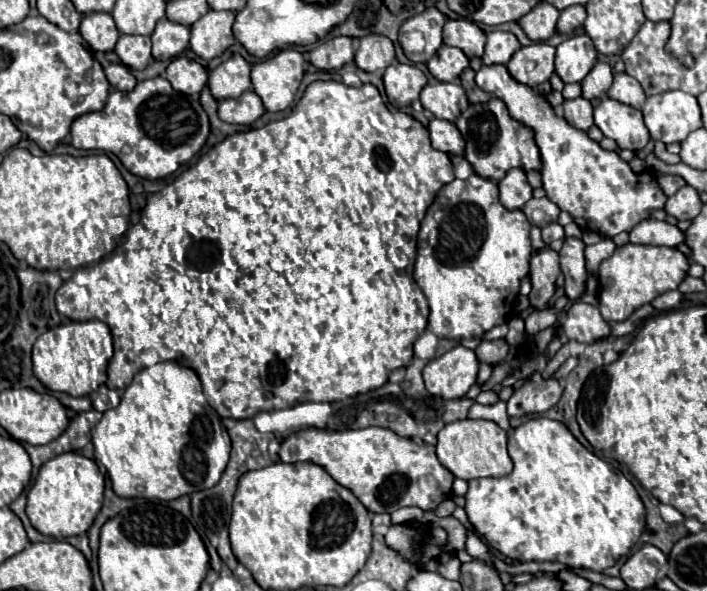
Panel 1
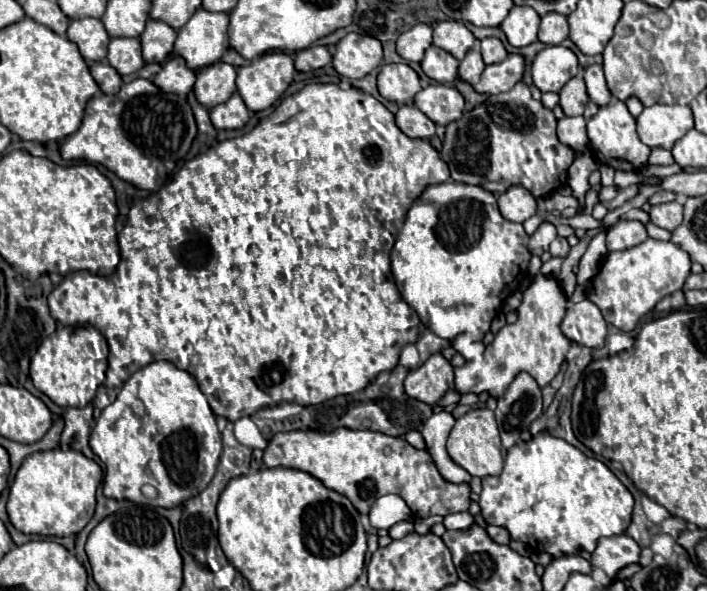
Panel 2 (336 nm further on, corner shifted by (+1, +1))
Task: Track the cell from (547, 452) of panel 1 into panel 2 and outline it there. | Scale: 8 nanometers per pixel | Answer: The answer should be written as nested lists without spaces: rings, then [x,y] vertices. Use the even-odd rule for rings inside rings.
[[[541,433],[537,437],[533,437],[531,441],[521,441],[517,445],[513,445],[507,453],[505,453],[505,467],[503,467],[503,473],[499,477],[483,477],[483,491],[479,495],[479,505],[481,505],[481,515],[487,523],[491,525],[501,525],[501,527],[507,527],[509,533],[511,533],[511,539],[515,541],[521,541],[525,543],[531,551],[545,551],[545,553],[551,553],[553,557],[561,557],[561,555],[577,555],[579,549],[585,549],[585,551],[593,551],[599,537],[611,537],[611,535],[621,535],[625,533],[625,529],[629,527],[631,523],[631,511],[633,511],[633,497],[631,493],[627,491],[627,487],[609,471],[607,465],[603,465],[599,459],[593,459],[593,457],[585,457],[577,447],[569,445],[567,441],[563,439],[557,439],[557,437],[551,437],[549,433]]]

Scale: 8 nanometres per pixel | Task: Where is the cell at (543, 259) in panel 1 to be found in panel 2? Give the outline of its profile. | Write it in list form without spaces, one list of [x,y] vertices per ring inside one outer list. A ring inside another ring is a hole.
[[[537,275],[535,283],[523,293],[523,301],[517,309],[517,321],[509,327],[503,327],[495,341],[485,349],[487,365],[469,365],[455,367],[455,391],[457,393],[483,393],[487,391],[491,397],[499,399],[517,373],[529,373],[539,387],[545,387],[561,369],[565,355],[571,347],[571,341],[561,333],[559,325],[567,309],[567,297],[559,287],[557,279]]]

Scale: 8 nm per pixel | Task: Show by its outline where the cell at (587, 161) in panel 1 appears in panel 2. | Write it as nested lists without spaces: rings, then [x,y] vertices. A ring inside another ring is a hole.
[[[469,49],[465,59],[459,63],[459,77],[465,79],[467,83],[475,85],[479,81],[479,77],[481,77],[483,69],[485,69],[485,63],[483,63],[481,53],[477,49]]]

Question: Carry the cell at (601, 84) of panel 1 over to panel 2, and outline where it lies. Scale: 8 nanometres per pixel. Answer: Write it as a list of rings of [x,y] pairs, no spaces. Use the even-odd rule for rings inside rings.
[[[581,75],[569,79],[565,83],[565,87],[559,91],[559,105],[561,105],[561,109],[567,117],[583,115],[583,109],[585,109],[587,101],[589,101],[589,97],[587,97],[587,89],[583,85]]]

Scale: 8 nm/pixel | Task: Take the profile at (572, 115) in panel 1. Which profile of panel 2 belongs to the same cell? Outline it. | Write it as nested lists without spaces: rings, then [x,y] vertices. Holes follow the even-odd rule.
[[[563,117],[557,123],[557,137],[563,145],[571,147],[577,153],[583,153],[589,149],[589,139],[587,139],[583,117]]]

